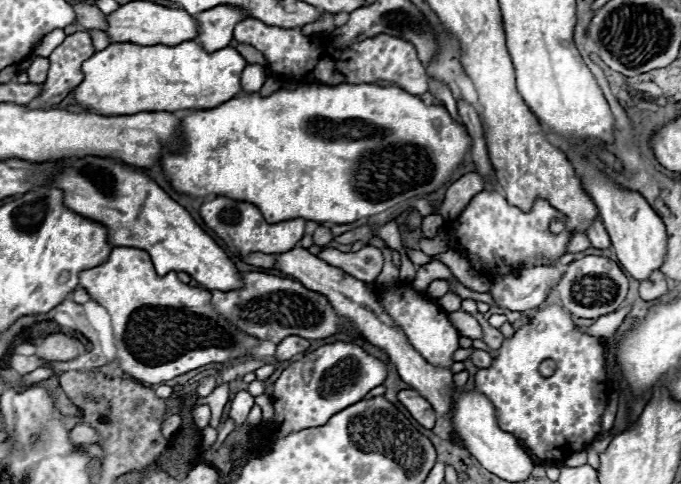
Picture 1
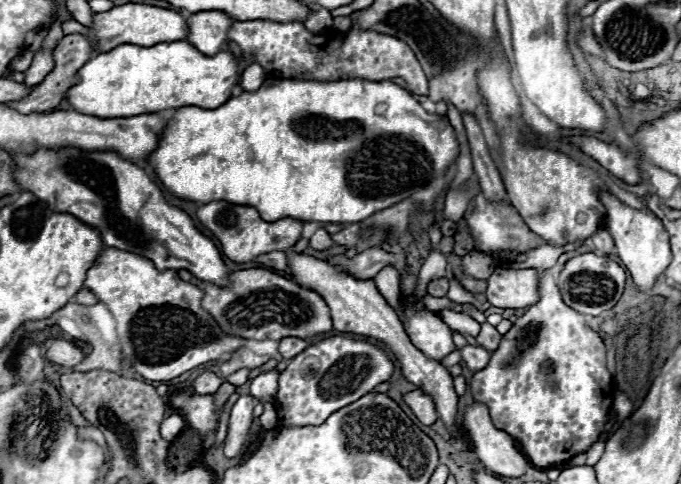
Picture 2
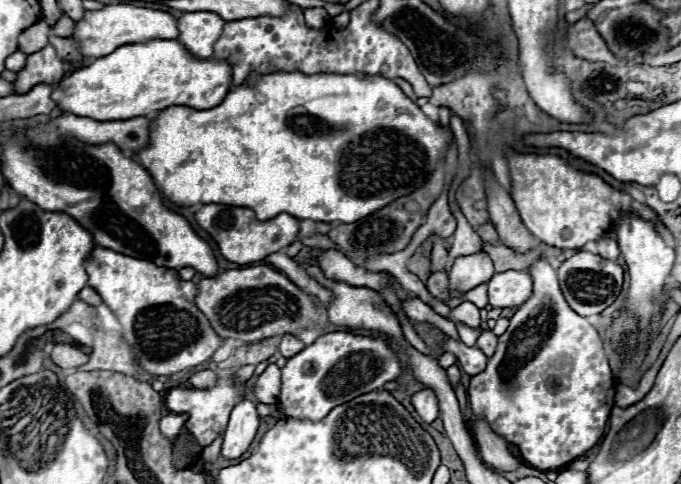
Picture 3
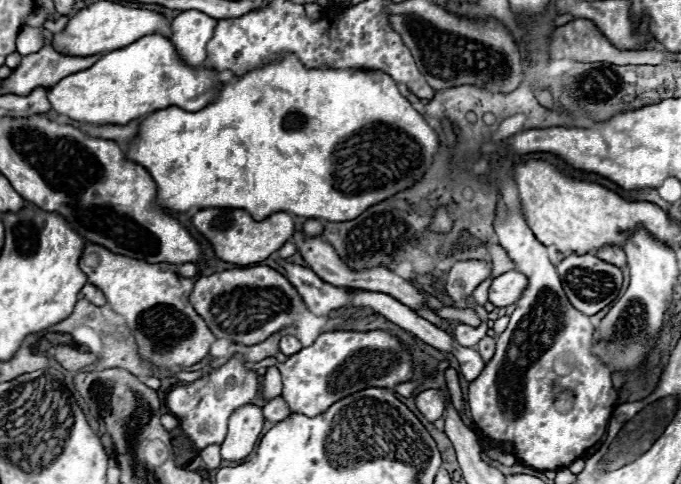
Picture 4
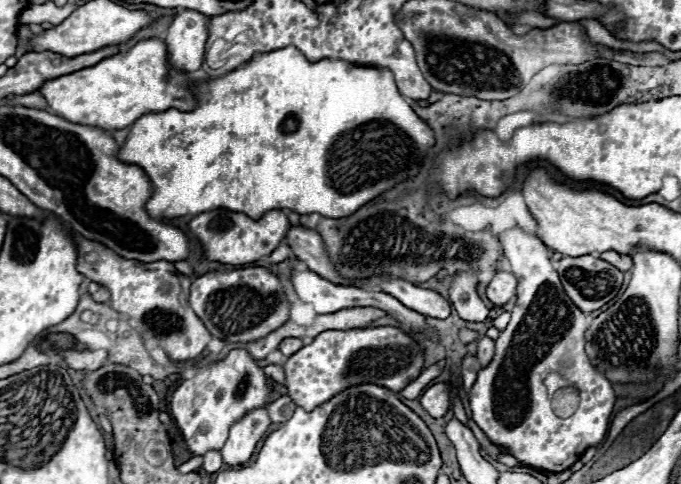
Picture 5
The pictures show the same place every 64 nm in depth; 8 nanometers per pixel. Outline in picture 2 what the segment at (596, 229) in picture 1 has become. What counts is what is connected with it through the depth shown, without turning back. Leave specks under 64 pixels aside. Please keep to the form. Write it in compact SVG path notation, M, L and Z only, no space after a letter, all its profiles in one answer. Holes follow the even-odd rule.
M600 228L594 236L592 236L592 242L594 242L594 246L602 252L602 254L614 254L616 250L614 250L614 240L612 240L612 236L610 236L610 232L606 230L606 228Z

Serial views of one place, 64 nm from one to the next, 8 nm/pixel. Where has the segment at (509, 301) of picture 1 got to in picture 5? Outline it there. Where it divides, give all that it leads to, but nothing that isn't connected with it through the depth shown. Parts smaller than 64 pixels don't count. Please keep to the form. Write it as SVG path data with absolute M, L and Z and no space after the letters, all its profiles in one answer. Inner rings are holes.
M496 272L494 278L490 280L490 284L486 286L486 296L492 304L504 306L516 294L516 286L518 286L518 280L514 274Z

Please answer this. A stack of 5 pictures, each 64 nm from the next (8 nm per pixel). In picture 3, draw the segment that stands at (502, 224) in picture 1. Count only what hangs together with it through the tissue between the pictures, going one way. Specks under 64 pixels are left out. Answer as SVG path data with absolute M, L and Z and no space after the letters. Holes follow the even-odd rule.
M486 222L484 226L478 228L478 234L482 238L482 242L490 242L490 244L500 244L498 240L498 234L496 234L496 228L492 226L492 222Z

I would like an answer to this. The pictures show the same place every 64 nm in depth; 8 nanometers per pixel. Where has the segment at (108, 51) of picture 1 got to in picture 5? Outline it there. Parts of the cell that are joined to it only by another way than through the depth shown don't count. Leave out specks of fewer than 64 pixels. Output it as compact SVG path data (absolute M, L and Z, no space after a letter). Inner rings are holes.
M160 38L140 40L124 54L104 58L96 66L76 70L52 80L44 80L40 94L58 116L74 122L100 126L104 130L120 130L134 124L142 114L178 108L182 112L194 110L196 100L188 86L190 76L166 66L166 44Z

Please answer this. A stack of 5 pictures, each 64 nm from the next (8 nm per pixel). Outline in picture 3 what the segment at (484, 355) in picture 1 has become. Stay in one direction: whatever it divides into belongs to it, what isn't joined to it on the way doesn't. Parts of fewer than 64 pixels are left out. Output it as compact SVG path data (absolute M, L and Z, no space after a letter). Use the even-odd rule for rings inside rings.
M446 338L442 342L442 348L446 352L452 352L456 358L458 358L458 364L460 368L468 374L468 376L474 376L474 374L480 374L484 368L486 368L486 362L488 358L478 350L478 348L470 348L470 346L464 346L462 342L456 342L454 338Z

